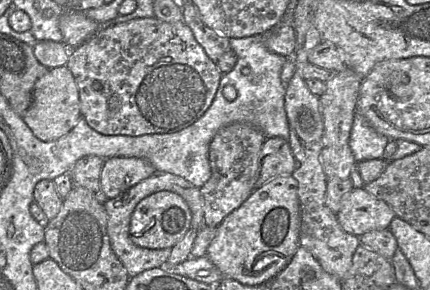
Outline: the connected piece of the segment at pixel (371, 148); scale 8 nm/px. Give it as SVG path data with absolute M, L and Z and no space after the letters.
M356 111L349 146L357 163L383 158L389 138L376 132L362 114Z

